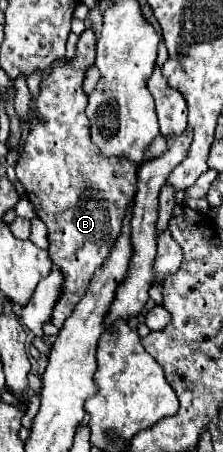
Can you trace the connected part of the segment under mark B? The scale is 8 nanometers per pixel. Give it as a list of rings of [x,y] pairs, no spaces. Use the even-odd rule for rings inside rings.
[[[85,29],[79,35],[75,57],[63,61],[63,65],[55,65],[41,81],[31,113],[25,153],[17,161],[17,179],[23,183],[27,199],[35,205],[37,217],[49,229],[51,261],[65,273],[63,295],[51,319],[57,329],[63,327],[65,319],[85,295],[95,269],[107,259],[109,249],[119,237],[127,205],[135,195],[137,167],[125,157],[105,157],[89,135],[83,79],[95,63],[95,43],[97,37],[93,29]]]

